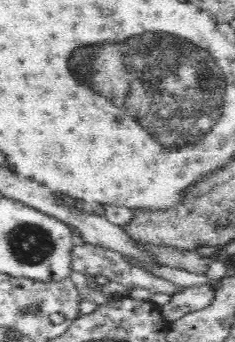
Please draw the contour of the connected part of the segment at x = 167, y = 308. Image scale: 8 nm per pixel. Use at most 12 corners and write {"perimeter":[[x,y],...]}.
{"perimeter":[[214,283],[181,288],[158,306],[172,325],[208,306]]}

